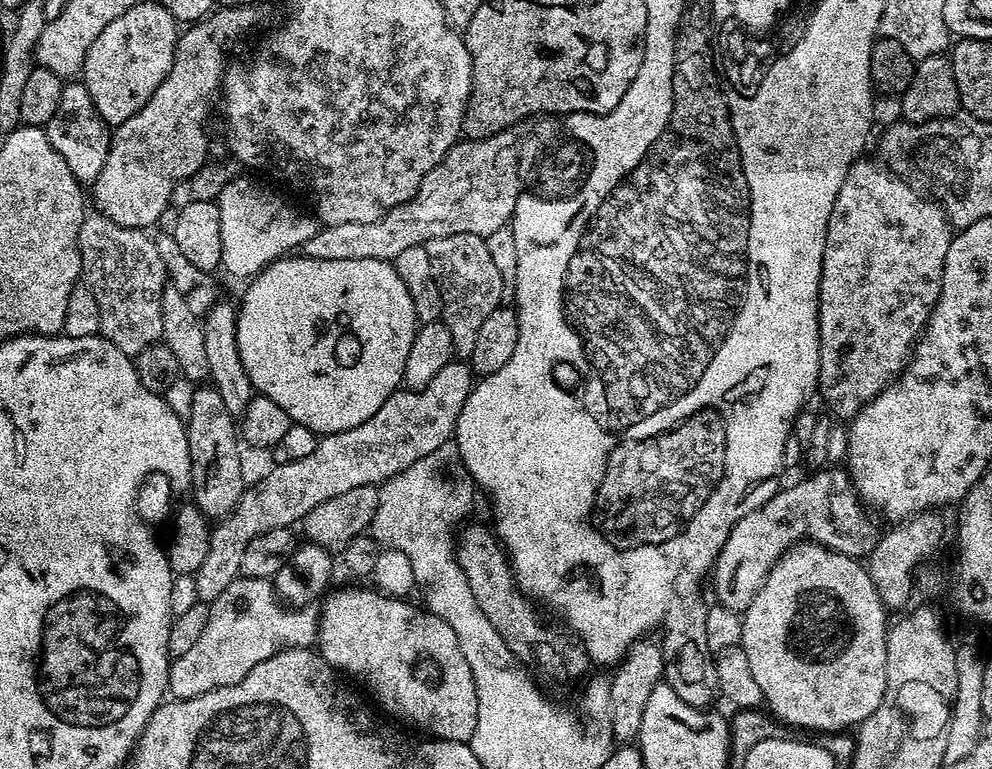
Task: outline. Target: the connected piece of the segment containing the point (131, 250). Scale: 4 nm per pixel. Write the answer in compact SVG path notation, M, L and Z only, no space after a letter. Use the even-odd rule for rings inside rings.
M99 214L85 215L78 230L78 250L80 251L80 270L83 287L94 294L100 315L99 335L105 336L122 354L135 358L140 352L162 340L162 294L169 283L164 262L158 254L155 239L143 228L127 228L116 225Z

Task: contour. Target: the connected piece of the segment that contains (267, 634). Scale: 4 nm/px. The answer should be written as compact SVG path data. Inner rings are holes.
M244 576L230 582L223 594L208 604L208 621L202 629L198 642L186 650L186 654L175 657L168 665L168 692L175 699L189 700L198 698L198 694L210 694L210 690L222 686L234 686L234 682L242 682L258 662L266 662L283 648L307 648L316 644L318 612L312 606L285 606L278 599L271 579L255 580Z

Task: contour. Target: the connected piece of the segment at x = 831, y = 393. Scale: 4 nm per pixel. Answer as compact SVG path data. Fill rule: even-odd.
M861 158L853 162L846 174L846 182L842 182L842 190L838 190L838 198L834 198L834 210L830 210L830 222L828 223L826 246L823 250L822 274L820 275L819 382L817 389L819 396L821 395L826 400L827 406L838 417L845 418L845 420L852 419L864 405L868 404L905 369L911 350L930 318L936 299L940 297L940 275L946 262L946 250L950 250L950 242L954 235L954 229L948 223L948 215L937 201L929 200L912 184L897 176L890 167L885 166L879 159L876 160Z

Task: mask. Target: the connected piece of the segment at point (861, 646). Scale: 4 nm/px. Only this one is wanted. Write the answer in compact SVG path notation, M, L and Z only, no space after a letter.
M801 542L793 545L780 557L780 561L772 567L770 574L764 579L764 585L756 591L752 596L752 601L744 609L740 621L738 648L739 651L746 654L746 659L750 662L750 671L754 674L754 679L758 681L758 690L763 703L765 705L768 703L768 708L772 711L769 713L775 719L793 729L813 728L816 732L822 732L821 734L839 733L841 730L852 730L865 722L871 721L874 710L878 710L878 706L886 694L886 682L888 681L886 646L890 627L888 617L890 617L889 613L886 611L881 598L879 598L878 590L875 589L874 582L871 581L867 567L857 557L835 552L822 547L821 544Z

